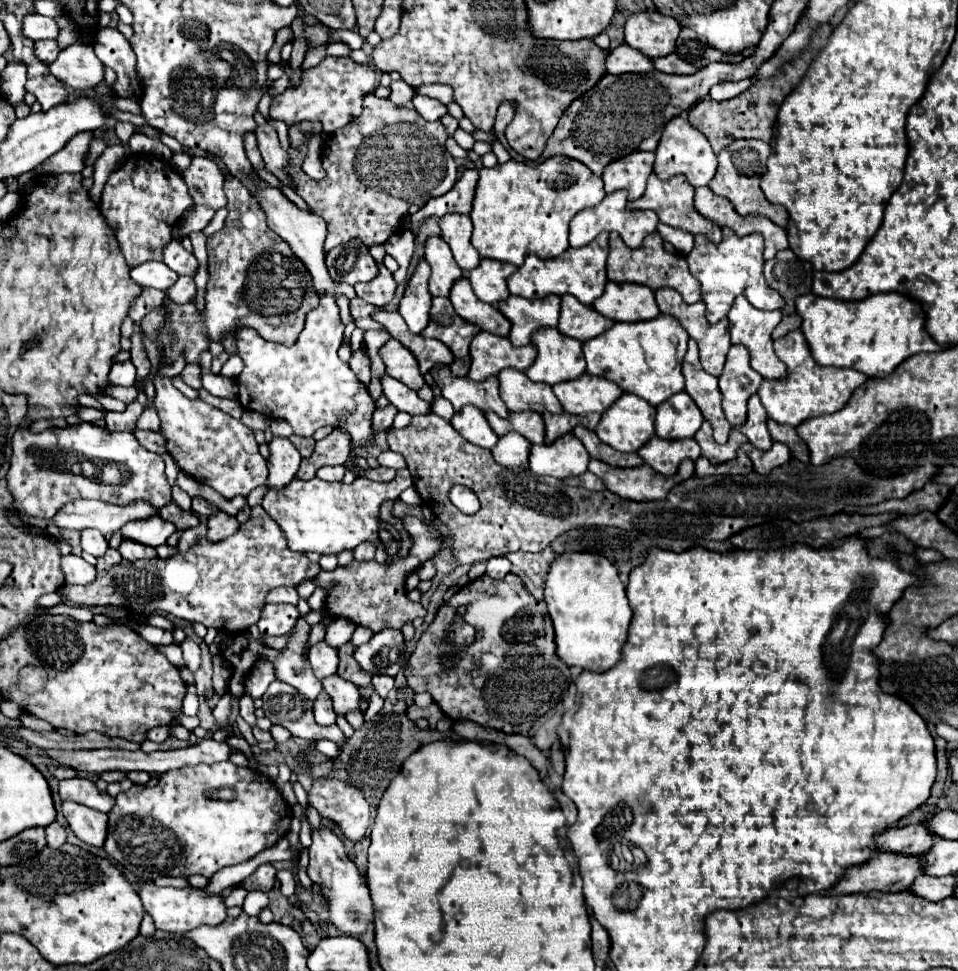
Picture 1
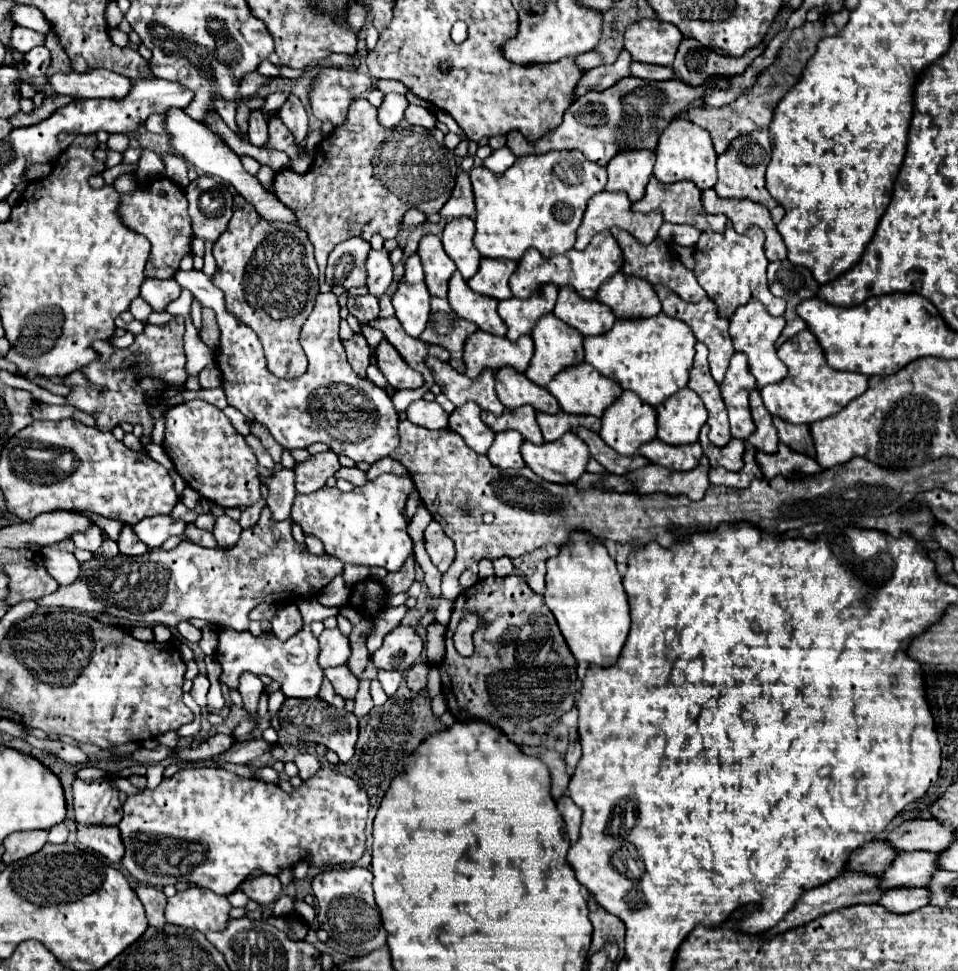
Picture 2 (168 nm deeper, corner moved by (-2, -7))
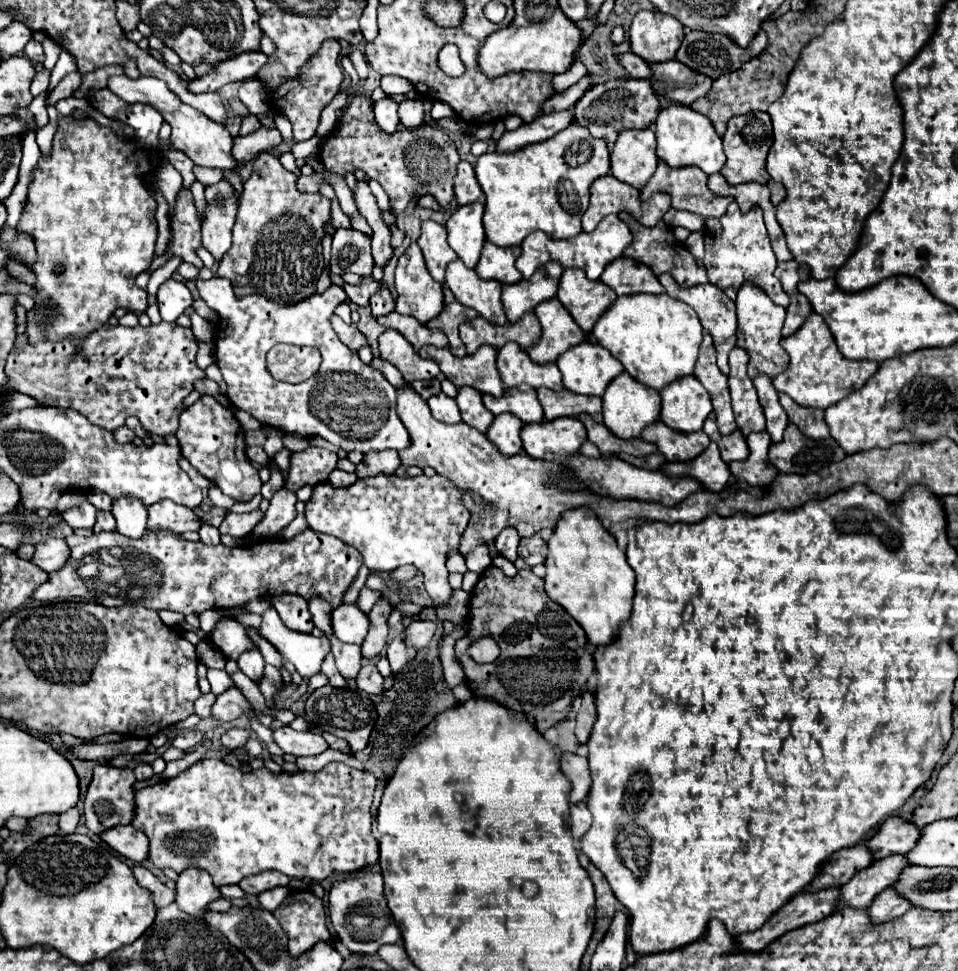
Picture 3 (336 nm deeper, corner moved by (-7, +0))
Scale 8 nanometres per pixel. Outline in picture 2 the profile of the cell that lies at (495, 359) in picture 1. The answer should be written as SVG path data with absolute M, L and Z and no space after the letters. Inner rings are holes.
M476 331L464 345L466 375L476 379L484 369L498 371L502 367L514 367L524 373L534 355L534 343L530 335L520 337L516 343L506 337L496 337L484 331Z

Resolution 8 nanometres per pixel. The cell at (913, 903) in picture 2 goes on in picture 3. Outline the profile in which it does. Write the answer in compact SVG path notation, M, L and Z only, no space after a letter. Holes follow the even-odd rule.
M887 888L875 896L875 900L867 908L867 912L869 912L869 920L873 920L875 924L883 924L885 920L893 920L893 918L899 918L901 914L905 914L909 910L909 906L911 904L905 898L897 896L897 892L893 888Z

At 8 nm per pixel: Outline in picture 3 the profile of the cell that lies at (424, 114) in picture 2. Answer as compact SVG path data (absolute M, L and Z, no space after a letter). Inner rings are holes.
M403 100L399 104L399 122L405 128L417 128L419 124L423 124L423 104L419 100Z

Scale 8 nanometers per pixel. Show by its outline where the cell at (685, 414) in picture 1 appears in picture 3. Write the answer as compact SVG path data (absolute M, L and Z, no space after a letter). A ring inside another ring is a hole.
M689 374L661 388L661 420L679 432L697 432L709 416L711 400L699 380Z

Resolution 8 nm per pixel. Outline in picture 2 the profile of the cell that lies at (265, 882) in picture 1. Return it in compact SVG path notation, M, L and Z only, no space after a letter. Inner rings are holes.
M260 875L258 879L244 883L242 891L258 905L270 905L280 897L282 883L276 875Z

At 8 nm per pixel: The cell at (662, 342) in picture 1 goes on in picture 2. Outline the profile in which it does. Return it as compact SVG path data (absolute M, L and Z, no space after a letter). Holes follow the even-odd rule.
M660 313L650 319L616 321L604 335L584 339L584 349L588 365L604 377L618 381L624 391L632 391L644 403L658 407L664 399L686 387L694 359L694 335L684 321Z

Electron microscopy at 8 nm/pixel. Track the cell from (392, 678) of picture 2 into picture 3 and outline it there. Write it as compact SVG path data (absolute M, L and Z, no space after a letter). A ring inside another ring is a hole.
M405 632L395 636L391 640L391 644L387 646L387 660L389 660L393 672L399 672L409 660L413 660L415 654L417 654L417 650L413 650L405 644Z

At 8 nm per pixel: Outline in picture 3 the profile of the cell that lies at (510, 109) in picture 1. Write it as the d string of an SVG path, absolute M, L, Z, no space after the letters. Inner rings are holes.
M621 78L609 80L605 84L597 84L585 92L585 96L575 104L575 122L589 128L591 136L603 138L607 144L615 144L617 134L629 128L649 128L659 114L659 100L651 88L649 80Z

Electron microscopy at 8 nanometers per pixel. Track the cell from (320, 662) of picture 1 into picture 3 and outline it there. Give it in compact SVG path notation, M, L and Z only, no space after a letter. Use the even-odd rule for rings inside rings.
M353 602L353 604L341 604L331 614L333 618L333 630L335 636L341 642L349 644L361 644L369 630L369 618L367 614Z

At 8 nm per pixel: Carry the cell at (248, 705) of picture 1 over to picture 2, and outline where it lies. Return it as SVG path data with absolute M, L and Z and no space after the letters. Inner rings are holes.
M244 673L240 677L240 687L238 687L242 699L244 699L244 709L248 711L248 715L256 717L258 713L258 701L260 701L260 695L264 691L264 683L252 675L252 673Z

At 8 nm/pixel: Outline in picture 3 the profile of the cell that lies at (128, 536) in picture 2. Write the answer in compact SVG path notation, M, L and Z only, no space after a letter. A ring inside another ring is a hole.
M133 496L113 500L111 514L117 520L117 532L127 538L139 538L147 530L147 508L141 500L133 500Z

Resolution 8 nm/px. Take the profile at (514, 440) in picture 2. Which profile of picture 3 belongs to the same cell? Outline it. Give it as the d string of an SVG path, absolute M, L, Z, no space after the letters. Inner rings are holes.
M501 414L489 426L487 438L499 448L501 454L513 456L521 452L521 438L519 438L521 428L523 428L523 422L517 416Z

